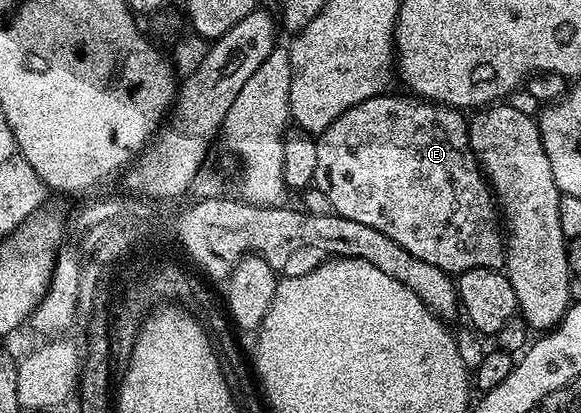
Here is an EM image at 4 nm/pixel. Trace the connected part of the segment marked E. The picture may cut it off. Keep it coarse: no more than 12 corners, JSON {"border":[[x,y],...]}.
{"border":[[363,99],[319,132],[335,214],[459,273],[506,239],[457,108]]}

